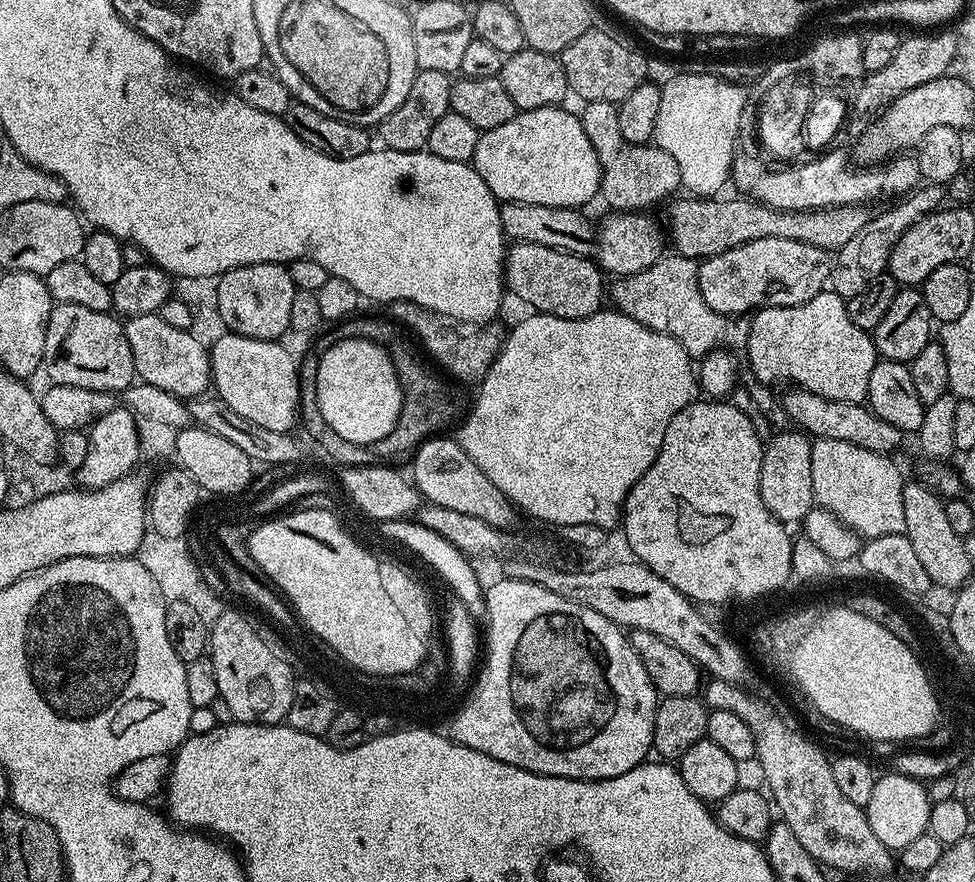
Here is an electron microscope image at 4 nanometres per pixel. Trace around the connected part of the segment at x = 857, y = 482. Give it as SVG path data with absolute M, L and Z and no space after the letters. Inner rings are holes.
M815 439L810 458L811 490L815 503L825 505L825 509L833 513L843 525L865 539L894 533L903 535L906 526L906 514L903 513L906 478L903 478L901 470L892 459L894 458L885 453L855 446L849 440Z

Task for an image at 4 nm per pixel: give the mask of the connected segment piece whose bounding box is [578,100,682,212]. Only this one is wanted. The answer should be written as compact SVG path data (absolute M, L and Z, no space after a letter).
M590 100L583 105L584 109L579 109L578 115L582 122L582 130L586 130L586 138L590 138L590 146L594 146L594 154L598 154L600 163L600 190L599 195L604 196L604 200L609 204L609 209L618 212L639 212L648 210L651 204L656 204L659 200L667 201L673 194L671 192L681 191L682 185L678 174L678 162L666 154L655 143L646 144L626 144L621 141L618 130L617 105L601 100Z

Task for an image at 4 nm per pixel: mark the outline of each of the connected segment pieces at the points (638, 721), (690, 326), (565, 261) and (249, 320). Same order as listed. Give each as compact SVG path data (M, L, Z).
M511 578L496 580L492 585L487 585L484 598L486 623L488 622L488 653L485 656L483 653L482 663L475 677L476 685L473 686L468 701L461 706L460 713L452 720L451 739L470 750L478 750L490 758L498 758L498 762L506 762L522 770L558 778L609 780L618 774L626 774L626 770L634 770L634 766L645 763L653 751L654 714L658 703L658 693L650 682L650 674L646 674L646 666L642 666L642 658L638 658L638 654L632 649L625 629L610 622L602 614L598 614L598 610L590 610L578 602L570 602L529 580Z
M664 254L664 255L661 255L661 258L658 262L654 262L654 266L650 266L646 270L642 270L638 274L634 274L633 276L619 277L619 279L615 281L616 285L614 285L613 288L611 285L610 300L612 296L613 302L616 303L616 304L613 304L615 311L621 312L622 314L626 314L630 318L634 318L634 322L642 322L642 326L646 326L650 330L658 330L662 334L666 334L667 336L674 337L674 339L677 340L679 344L686 349L689 356L693 358L706 357L710 355L712 351L716 349L727 349L727 350L737 350L736 348L743 349L745 345L747 345L748 343L749 321L744 318L729 318L727 315L724 315L722 313L716 313L714 310L712 310L710 306L706 304L705 299L702 298L702 293L699 289L699 284L698 284L698 276L699 276L699 270L698 270L697 261L691 260L690 257L688 256Z
M516 242L507 249L504 257L504 283L507 291L512 292L524 304L529 304L529 309L536 312L545 312L558 318L581 320L587 316L601 311L600 299L605 299L606 284L604 288L605 273L595 259L587 256L575 256L562 250L554 250L550 246L538 246L534 242Z
M282 264L238 266L215 281L216 312L229 332L255 340L274 340L289 329L290 305L297 292L287 267Z

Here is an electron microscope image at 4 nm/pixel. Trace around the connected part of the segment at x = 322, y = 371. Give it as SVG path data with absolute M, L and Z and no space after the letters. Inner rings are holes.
M350 338L323 349L319 354L320 361L314 369L316 397L318 410L322 410L322 418L326 418L330 430L346 438L346 442L355 444L373 444L386 438L390 430L394 430L400 409L404 406L404 391L400 388L400 379L396 373L396 367L392 364L389 349L362 338Z

